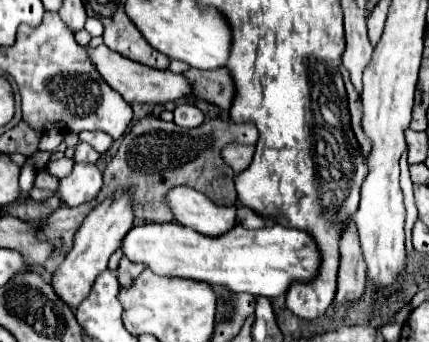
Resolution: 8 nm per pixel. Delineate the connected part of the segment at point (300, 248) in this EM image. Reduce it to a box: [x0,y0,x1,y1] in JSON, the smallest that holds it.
[121,223,319,297]

